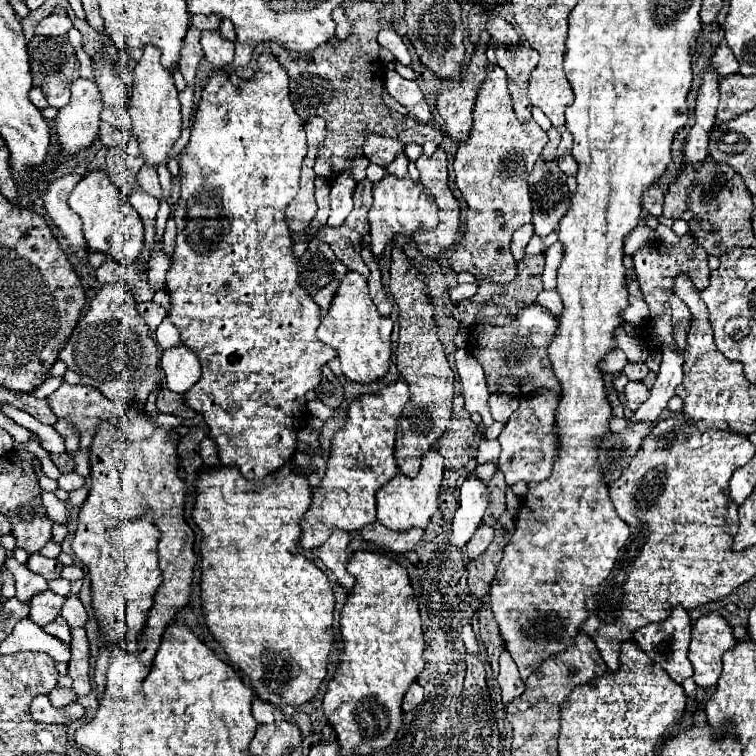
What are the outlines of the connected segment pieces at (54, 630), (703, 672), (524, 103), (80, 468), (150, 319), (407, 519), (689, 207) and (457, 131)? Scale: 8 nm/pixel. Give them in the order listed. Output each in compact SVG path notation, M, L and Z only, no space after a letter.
M57 616L51 624L45 624L43 630L45 630L47 634L51 634L51 636L63 640L63 642L67 642L67 644L71 642L71 628L69 628L67 622L63 620L63 616Z
M709 614L709 616L701 616L701 620L697 620L693 624L693 638L691 638L691 646L689 646L689 660L693 664L693 678L695 684L699 684L705 690L713 690L719 676L721 676L721 658L727 650L735 648L737 640L733 636L731 626L727 624L727 620L723 620L717 614Z
M523 44L515 46L499 46L495 50L497 64L507 72L509 78L509 90L513 98L513 110L519 118L519 122L531 120L531 102L527 98L527 86L529 86L529 74L539 62L539 54Z
M79 452L71 458L75 460L75 472L79 472L81 476L89 476L89 456L87 456L87 452Z
M149 300L149 302L139 302L139 304L137 304L137 310L139 310L139 314L145 318L151 334L155 334L157 326L159 326L159 324L163 322L163 318L167 316L167 310L165 310L161 304L153 302L153 300Z
M437 450L423 454L421 470L417 478L395 476L377 492L377 520L395 532L407 532L407 528L427 528L429 520L437 512L437 494L443 480L443 456Z
M705 160L697 168L687 166L677 176L677 180L669 184L669 192L665 194L663 216L675 220L675 218L683 218L683 214L691 214L689 216L691 234L699 240L699 244L707 250L709 256L721 256L725 250L731 250L731 248L749 248L749 246L755 246L755 238L753 238L753 230L751 230L751 214L753 214L751 194L747 192L747 188L745 188L743 180L739 178L739 174L733 168L729 168L727 164Z
M481 32L481 40L475 48L475 54L471 58L471 62L467 64L461 82L439 94L437 98L437 110L441 114L441 118L445 120L445 130L447 136L453 142L463 142L467 140L467 132L471 130L471 112L475 106L475 92L481 86L481 80L487 74L487 58L485 58L485 50L489 44L489 34Z

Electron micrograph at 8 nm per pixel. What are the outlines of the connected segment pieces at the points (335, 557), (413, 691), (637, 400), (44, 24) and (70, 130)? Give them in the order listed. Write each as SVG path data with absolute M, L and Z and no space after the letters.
M333 530L329 540L319 548L319 558L333 572L333 576L343 588L353 590L355 578L347 572L347 562L349 562L347 546L349 546L349 532Z
M413 682L411 688L407 690L405 698L403 698L403 710L405 710L405 712L413 710L421 700L423 700L423 688L421 688L417 682Z
M629 382L627 388L625 388L625 404L629 410L637 410L645 400L649 398L649 390L643 382Z
M51 14L35 26L35 34L39 34L39 36L65 36L71 28L73 28L73 24L67 16Z
M85 78L71 82L71 100L59 110L55 120L63 158L69 158L91 146L99 132L101 112L103 100L99 100L99 88L95 88L95 82Z

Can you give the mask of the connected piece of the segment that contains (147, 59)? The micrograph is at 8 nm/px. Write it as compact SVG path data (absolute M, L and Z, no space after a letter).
M145 46L143 56L141 56L139 64L135 66L133 94L131 94L131 102L129 102L133 134L139 142L141 158L145 160L145 164L155 166L155 168L169 158L173 144L181 136L181 124L183 124L181 104L179 104L179 98L177 98L173 78L161 66L159 58L161 58L161 52L155 50L155 46Z

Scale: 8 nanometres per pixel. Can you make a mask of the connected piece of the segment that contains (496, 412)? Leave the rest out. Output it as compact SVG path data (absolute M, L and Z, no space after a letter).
M491 394L489 396L489 408L491 408L491 414L495 420L499 422L507 422L509 416L517 410L519 406L519 400L513 398L513 396L507 396L507 394Z

